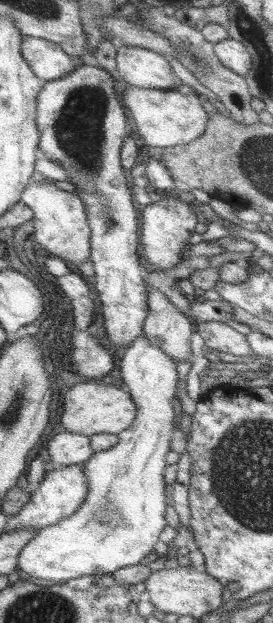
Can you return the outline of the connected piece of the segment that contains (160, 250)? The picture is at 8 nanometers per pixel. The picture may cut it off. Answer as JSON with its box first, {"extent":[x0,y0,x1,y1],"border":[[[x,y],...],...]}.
{"extent":[140,192,198,270],"border":[[[170,192],[170,198],[146,206],[140,215],[140,221],[142,259],[148,260],[156,270],[168,270],[185,259],[191,245],[190,238],[195,234],[198,222],[198,216],[189,204],[182,202],[177,194]]]}

